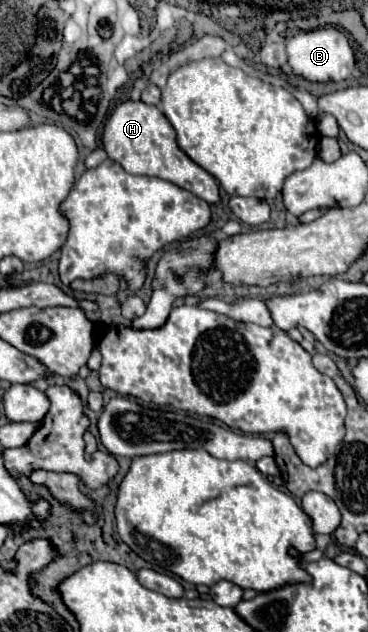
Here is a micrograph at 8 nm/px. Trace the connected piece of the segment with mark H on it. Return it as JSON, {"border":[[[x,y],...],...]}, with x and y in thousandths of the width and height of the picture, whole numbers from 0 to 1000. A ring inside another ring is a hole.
{"border":[[[356,157],[323,163],[280,204],[274,223],[291,245],[307,255],[318,255],[345,274],[465,286],[519,302],[524,309],[557,315],[573,324],[595,318],[595,296],[584,283],[486,236],[476,223],[476,204],[427,166],[399,166],[389,160],[356,160]]]}

